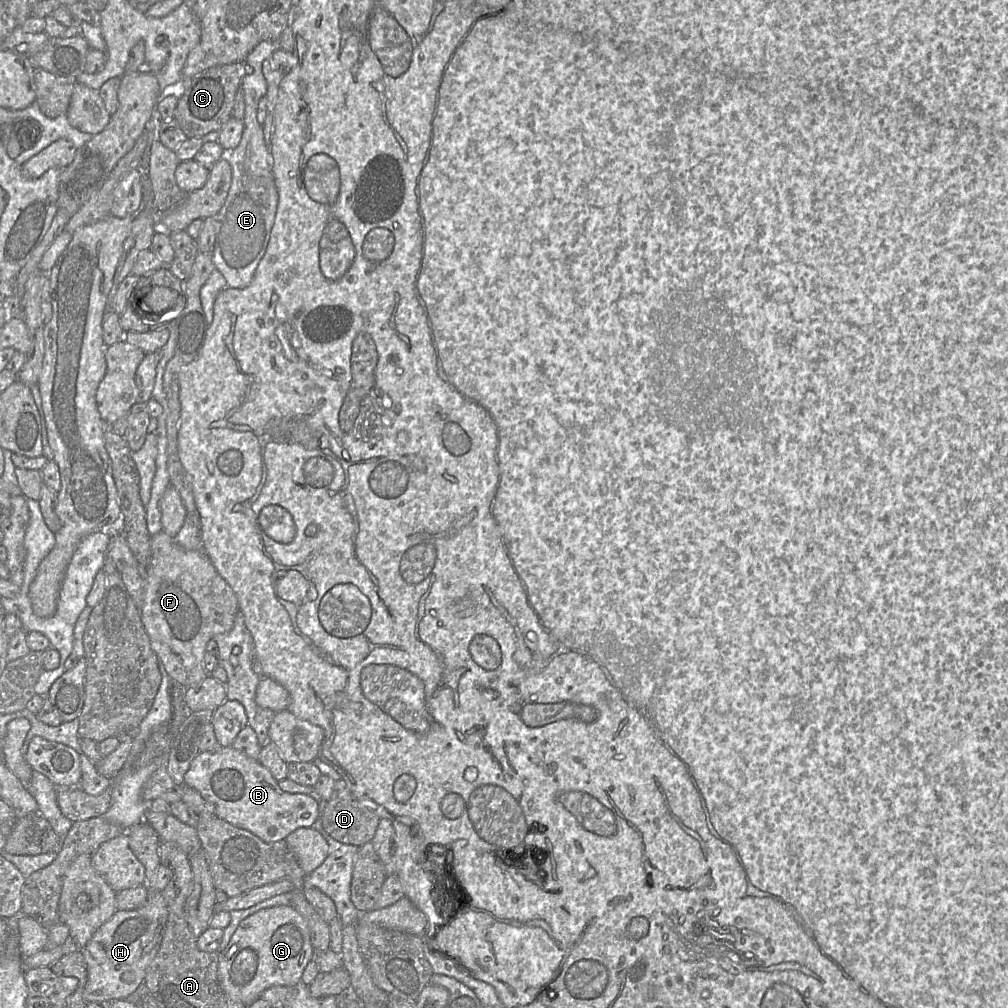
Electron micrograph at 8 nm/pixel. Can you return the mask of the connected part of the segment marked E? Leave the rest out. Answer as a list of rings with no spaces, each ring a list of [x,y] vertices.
[[[260,42],[245,60],[251,66],[252,73],[244,76],[240,84],[245,101],[244,129],[237,147],[225,155],[232,168],[232,181],[223,206],[214,216],[215,244],[212,259],[230,288],[242,289],[251,283],[265,254],[277,210],[278,193],[270,148],[265,141],[263,124],[257,120],[258,102],[267,92],[262,64],[277,48],[280,48],[277,42]]]

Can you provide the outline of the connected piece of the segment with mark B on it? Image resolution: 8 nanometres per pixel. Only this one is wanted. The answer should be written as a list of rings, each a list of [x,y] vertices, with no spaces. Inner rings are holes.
[[[220,747],[215,752],[200,752],[191,762],[184,784],[193,788],[212,806],[212,811],[226,822],[247,830],[267,843],[285,840],[299,828],[313,827],[318,818],[319,802],[300,793],[284,792],[270,771],[233,747]]]

